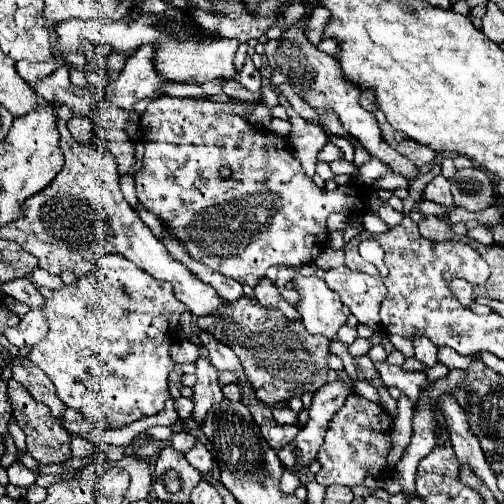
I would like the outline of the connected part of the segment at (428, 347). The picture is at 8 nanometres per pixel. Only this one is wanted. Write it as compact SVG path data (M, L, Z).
M414 337L412 339L412 343L414 343L414 351L416 351L416 359L420 359L424 365L428 365L428 367L432 367L432 365L436 365L436 361L438 361L438 347L430 341L430 339L424 339L424 337Z

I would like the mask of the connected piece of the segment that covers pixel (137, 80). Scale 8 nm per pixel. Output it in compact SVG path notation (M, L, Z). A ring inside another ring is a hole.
M142 45L132 55L132 63L126 61L126 67L120 73L120 77L108 83L104 99L112 101L122 109L130 109L138 99L144 99L144 97L156 99L158 89L162 89L162 85L168 83L168 79L162 77L152 65L154 51L156 51L156 45Z

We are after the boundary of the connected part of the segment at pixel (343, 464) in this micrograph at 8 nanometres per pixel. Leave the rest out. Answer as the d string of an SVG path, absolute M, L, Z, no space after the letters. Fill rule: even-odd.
M350 393L344 407L332 417L332 423L328 425L326 439L317 455L321 468L316 473L316 481L324 487L334 483L354 487L362 485L366 475L386 477L384 473L390 469L388 455L392 449L392 423L394 419L378 403Z

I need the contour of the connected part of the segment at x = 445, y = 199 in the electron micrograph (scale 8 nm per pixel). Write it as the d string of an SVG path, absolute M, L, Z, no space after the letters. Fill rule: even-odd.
M444 175L434 177L434 181L430 181L424 189L424 199L434 201L434 203L444 205L444 207L454 207L454 199L452 199L452 193L450 193L448 179Z

